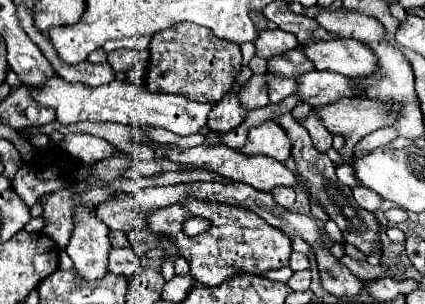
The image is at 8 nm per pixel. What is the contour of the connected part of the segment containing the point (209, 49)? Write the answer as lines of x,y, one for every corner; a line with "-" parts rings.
178,23
152,37
146,89
150,93
178,93
196,103
218,103
232,89
242,69
240,45
218,39
204,27
192,33
190,27
190,23

